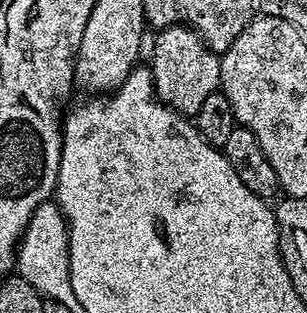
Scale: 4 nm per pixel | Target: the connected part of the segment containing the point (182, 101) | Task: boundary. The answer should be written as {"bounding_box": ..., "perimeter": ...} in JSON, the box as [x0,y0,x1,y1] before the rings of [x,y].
{"bounding_box":[149,25,220,115],"perimeter":[[[169,25],[158,30],[155,50],[151,53],[149,68],[155,81],[155,94],[159,100],[184,115],[199,112],[201,103],[220,88],[220,54],[213,52],[203,42],[203,36],[189,25]]]}

